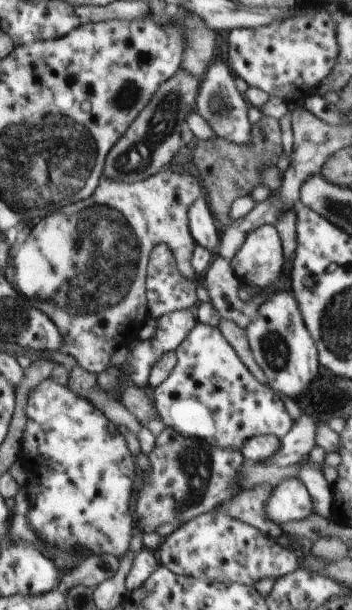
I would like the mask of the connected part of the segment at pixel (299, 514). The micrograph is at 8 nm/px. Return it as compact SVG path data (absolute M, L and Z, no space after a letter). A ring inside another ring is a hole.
M291 477L272 488L264 501L264 515L278 527L282 523L301 521L313 512L311 495L297 479Z

